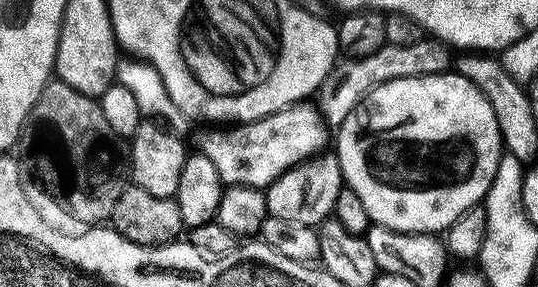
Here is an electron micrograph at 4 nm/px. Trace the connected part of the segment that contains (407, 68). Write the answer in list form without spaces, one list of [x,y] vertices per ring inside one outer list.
[[[425,37],[417,41],[417,45],[393,45],[386,43],[377,53],[373,53],[364,59],[355,59],[348,62],[343,76],[339,80],[328,81],[321,88],[321,101],[319,100],[324,118],[332,128],[338,129],[345,121],[345,117],[354,109],[356,103],[360,103],[374,87],[382,83],[408,79],[409,77],[421,77],[422,75],[441,75],[450,72],[453,67],[452,48],[448,44],[434,38]]]

